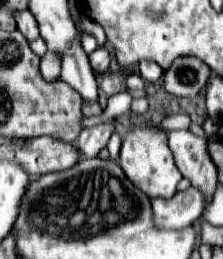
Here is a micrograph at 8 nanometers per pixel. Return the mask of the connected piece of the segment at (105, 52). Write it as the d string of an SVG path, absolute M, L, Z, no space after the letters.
M99 47L95 49L93 53L89 53L89 63L91 63L91 69L97 71L97 73L105 73L109 69L109 63L111 63L111 53L107 47Z

